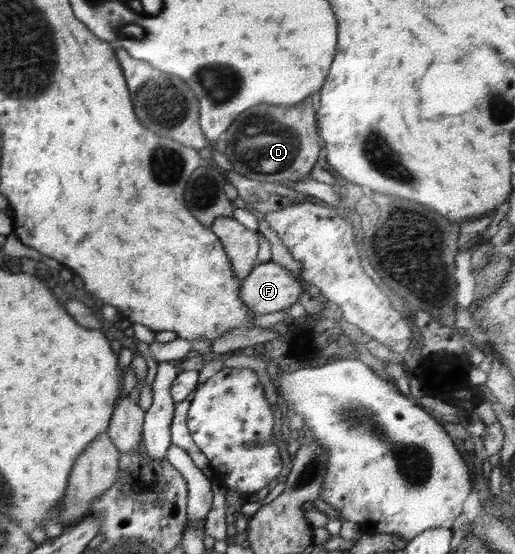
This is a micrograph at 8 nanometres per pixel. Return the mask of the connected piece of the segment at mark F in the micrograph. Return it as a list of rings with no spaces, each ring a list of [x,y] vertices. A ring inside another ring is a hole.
[[[273,261],[255,265],[250,274],[240,283],[240,286],[239,298],[255,315],[288,310],[292,304],[299,301],[301,291],[307,289],[304,282],[293,278],[289,270]]]

